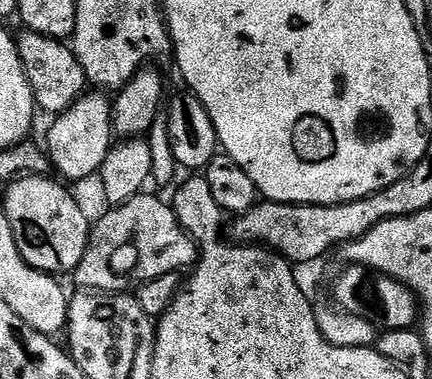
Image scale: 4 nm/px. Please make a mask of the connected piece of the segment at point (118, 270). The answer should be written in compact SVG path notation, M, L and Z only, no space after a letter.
M142 191L135 199L108 211L89 230L89 242L75 270L78 290L124 294L146 281L159 279L159 275L188 270L196 262L198 242L185 234L186 226L178 223L172 204L164 205L159 198L148 197L148 192Z

